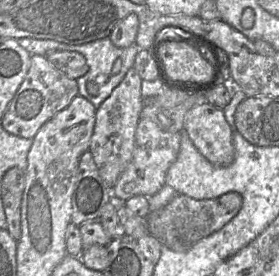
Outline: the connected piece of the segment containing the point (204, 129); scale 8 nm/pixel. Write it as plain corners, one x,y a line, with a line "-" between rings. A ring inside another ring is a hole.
201,101
187,112
184,130
198,151
213,165
228,166
233,162
233,133
223,109

